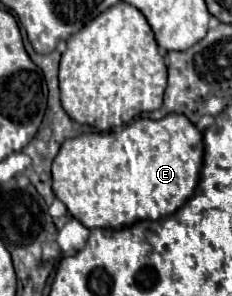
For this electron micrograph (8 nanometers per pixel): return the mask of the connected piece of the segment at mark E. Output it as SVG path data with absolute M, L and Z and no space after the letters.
M167 113L163 119L135 119L117 133L85 133L67 139L53 161L53 191L71 215L89 229L121 229L143 219L161 219L175 213L195 191L203 165L203 135L181 113Z

